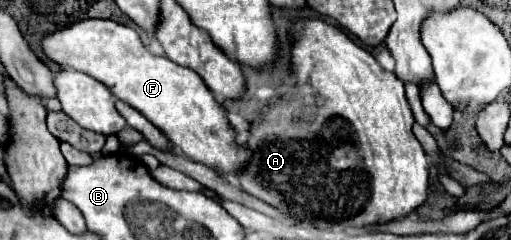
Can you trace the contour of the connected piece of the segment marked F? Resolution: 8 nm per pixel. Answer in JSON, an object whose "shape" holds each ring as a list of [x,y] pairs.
{"shape":[[[104,18],[78,20],[44,36],[42,52],[52,62],[102,82],[118,100],[150,118],[190,160],[220,168],[230,180],[234,180],[236,172],[248,162],[250,152],[236,144],[236,132],[226,120],[222,104],[214,100],[202,78],[166,56],[152,54],[134,28]]]}

